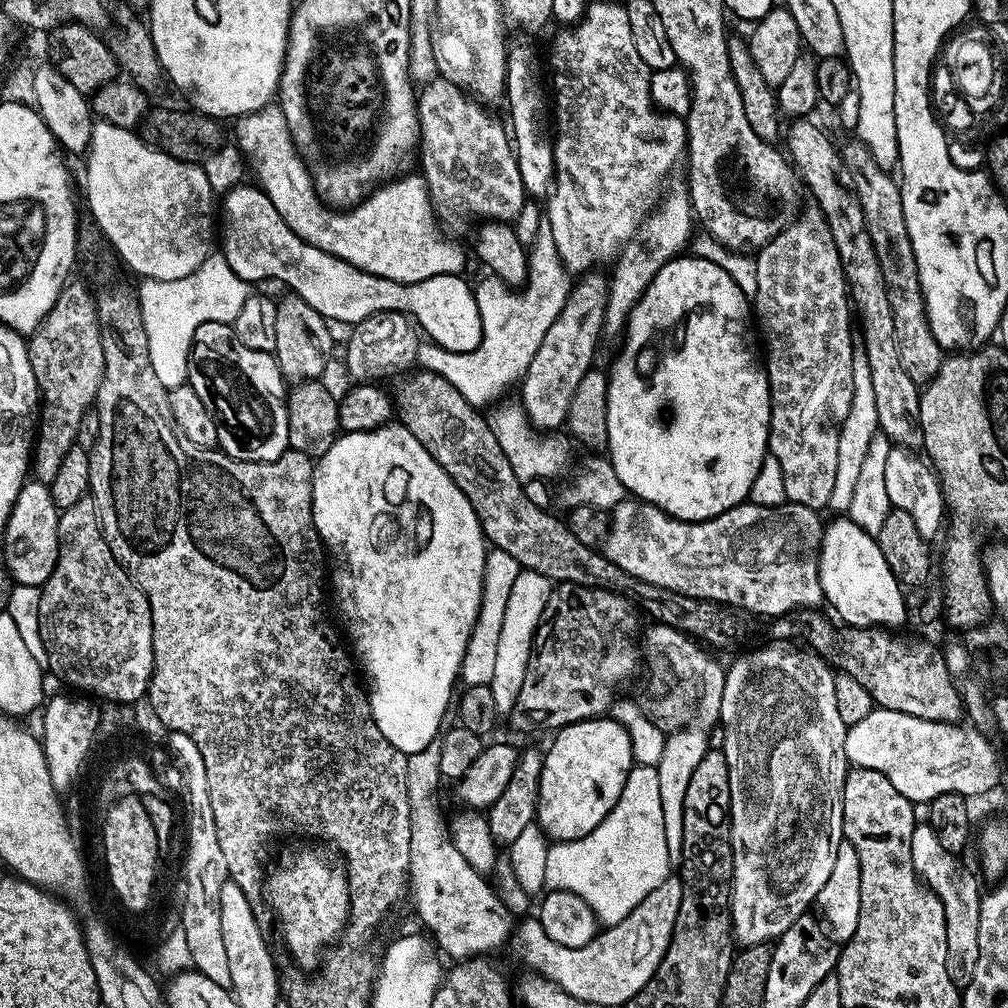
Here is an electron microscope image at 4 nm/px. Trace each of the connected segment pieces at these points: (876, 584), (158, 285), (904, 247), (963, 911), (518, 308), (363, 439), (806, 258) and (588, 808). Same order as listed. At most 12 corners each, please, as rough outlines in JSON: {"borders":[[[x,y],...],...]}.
{"borders":[[[827,521],[820,585],[857,628],[906,617],[876,537]],[[222,254],[186,278],[141,279],[158,382],[187,381],[194,330],[232,324],[250,284]],[[864,144],[844,167],[882,266],[902,370],[923,386],[946,352],[928,325],[899,183]],[[926,822],[912,831],[916,875],[946,914],[946,966],[963,990],[978,962],[982,887]],[[546,222],[527,283],[482,292],[473,352],[428,342],[419,367],[466,402],[499,401],[568,301],[570,274]],[[399,422],[315,461],[374,722],[441,735],[484,531]],[[820,209],[755,253],[768,451],[828,508],[856,393]],[[617,720],[566,726],[543,753],[535,823],[577,840],[634,767]]]}

